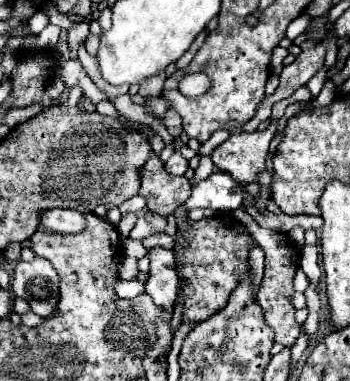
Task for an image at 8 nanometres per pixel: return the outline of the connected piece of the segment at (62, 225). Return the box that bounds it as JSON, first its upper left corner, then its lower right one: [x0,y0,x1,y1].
[42,208,86,234]

